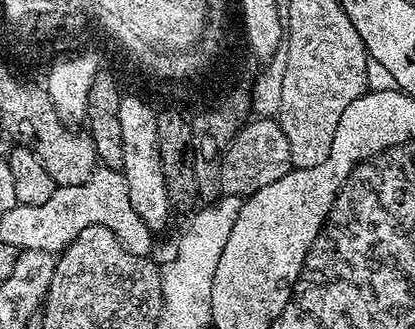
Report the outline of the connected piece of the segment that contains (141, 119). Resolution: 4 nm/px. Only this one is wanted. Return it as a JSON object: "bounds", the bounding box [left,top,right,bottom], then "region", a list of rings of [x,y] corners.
{"bounds":[118,96,169,233],"region":[[[126,96],[119,102],[118,116],[120,117],[120,141],[124,141],[124,161],[120,170],[128,185],[128,201],[132,201],[132,209],[136,209],[144,225],[148,225],[155,233],[161,232],[161,227],[165,228],[168,224],[169,205],[168,189],[164,185],[164,169],[160,169],[160,149],[156,137],[157,110],[145,99]]]}

